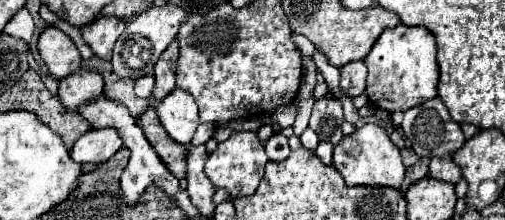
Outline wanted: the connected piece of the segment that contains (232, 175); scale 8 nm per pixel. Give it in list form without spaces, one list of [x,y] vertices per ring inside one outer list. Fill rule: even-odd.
[[[235,132],[225,142],[219,142],[217,150],[209,154],[205,164],[205,174],[215,188],[225,188],[231,194],[231,198],[251,196],[261,182],[267,162],[269,158],[265,154],[265,148],[255,132]]]

